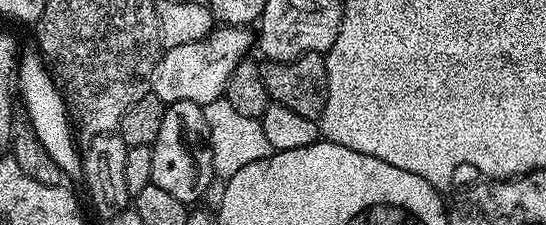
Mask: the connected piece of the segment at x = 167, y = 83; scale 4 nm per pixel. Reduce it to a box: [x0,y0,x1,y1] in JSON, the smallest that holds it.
[150,25,254,106]

